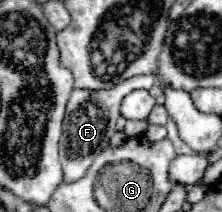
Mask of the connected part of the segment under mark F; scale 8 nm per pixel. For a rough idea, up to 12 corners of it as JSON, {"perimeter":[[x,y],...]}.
{"perimeter":[[155,75],[73,89],[61,137],[65,183],[81,179],[117,131],[119,105]]}

